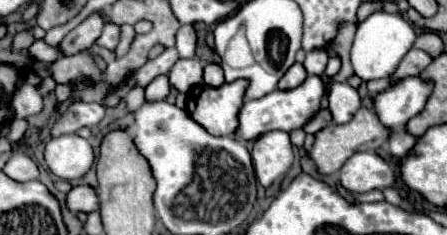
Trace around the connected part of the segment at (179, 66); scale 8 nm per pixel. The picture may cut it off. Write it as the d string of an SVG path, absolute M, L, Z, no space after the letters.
M179 59L169 71L169 81L181 93L191 91L191 87L203 83L203 63L199 59Z

